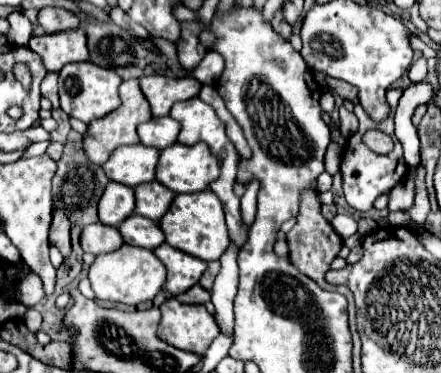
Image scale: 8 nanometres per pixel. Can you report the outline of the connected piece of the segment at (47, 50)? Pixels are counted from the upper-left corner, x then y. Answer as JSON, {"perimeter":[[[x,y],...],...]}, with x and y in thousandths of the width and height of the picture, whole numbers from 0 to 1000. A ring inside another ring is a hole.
{"perimeter":[[[181,72],[172,83],[136,83],[118,94],[100,88],[91,99],[73,99],[63,126],[100,158],[100,180],[109,190],[136,190],[150,169],[200,158],[195,94]]]}

